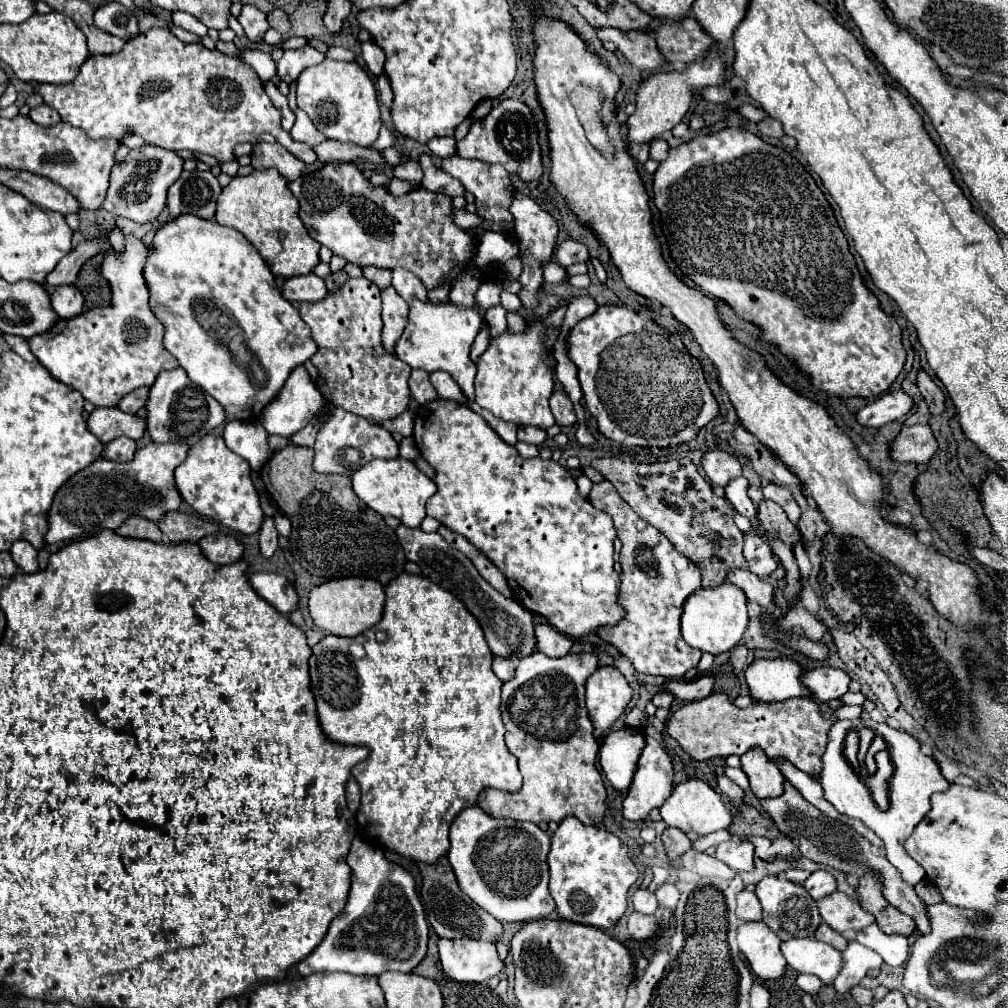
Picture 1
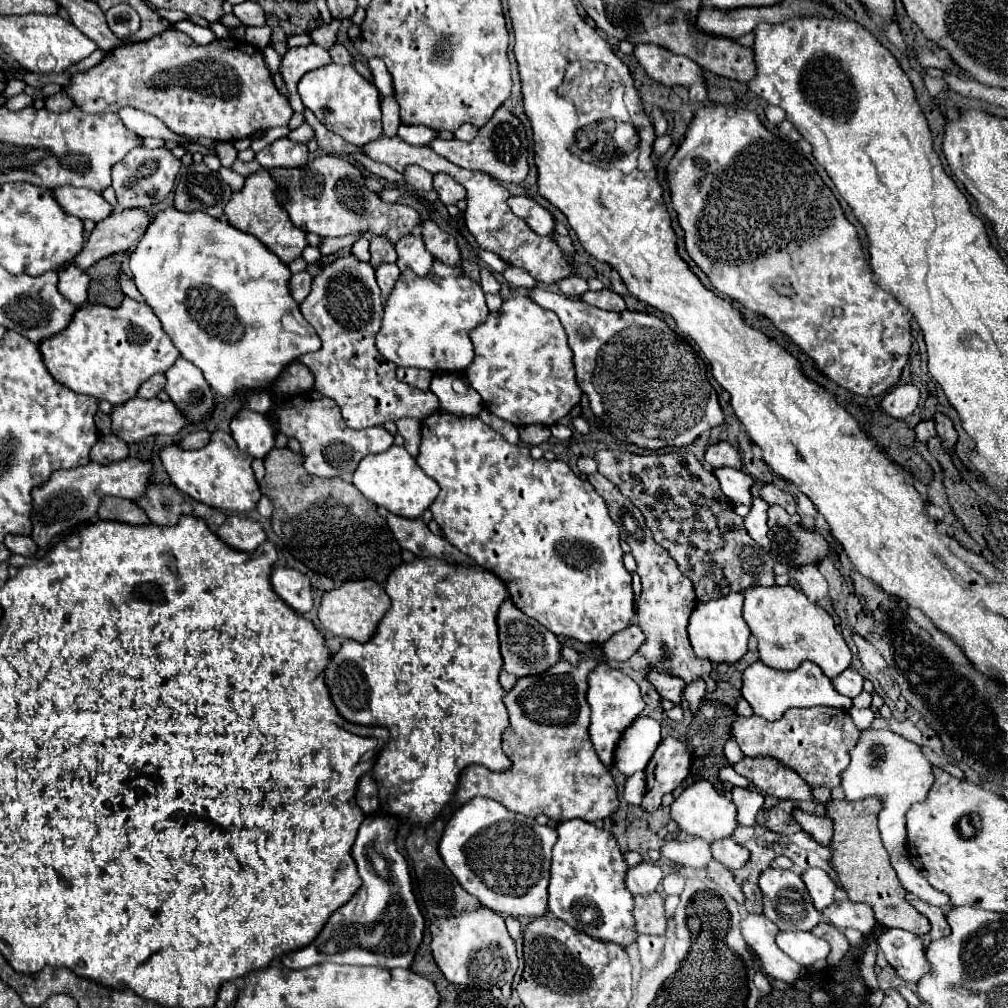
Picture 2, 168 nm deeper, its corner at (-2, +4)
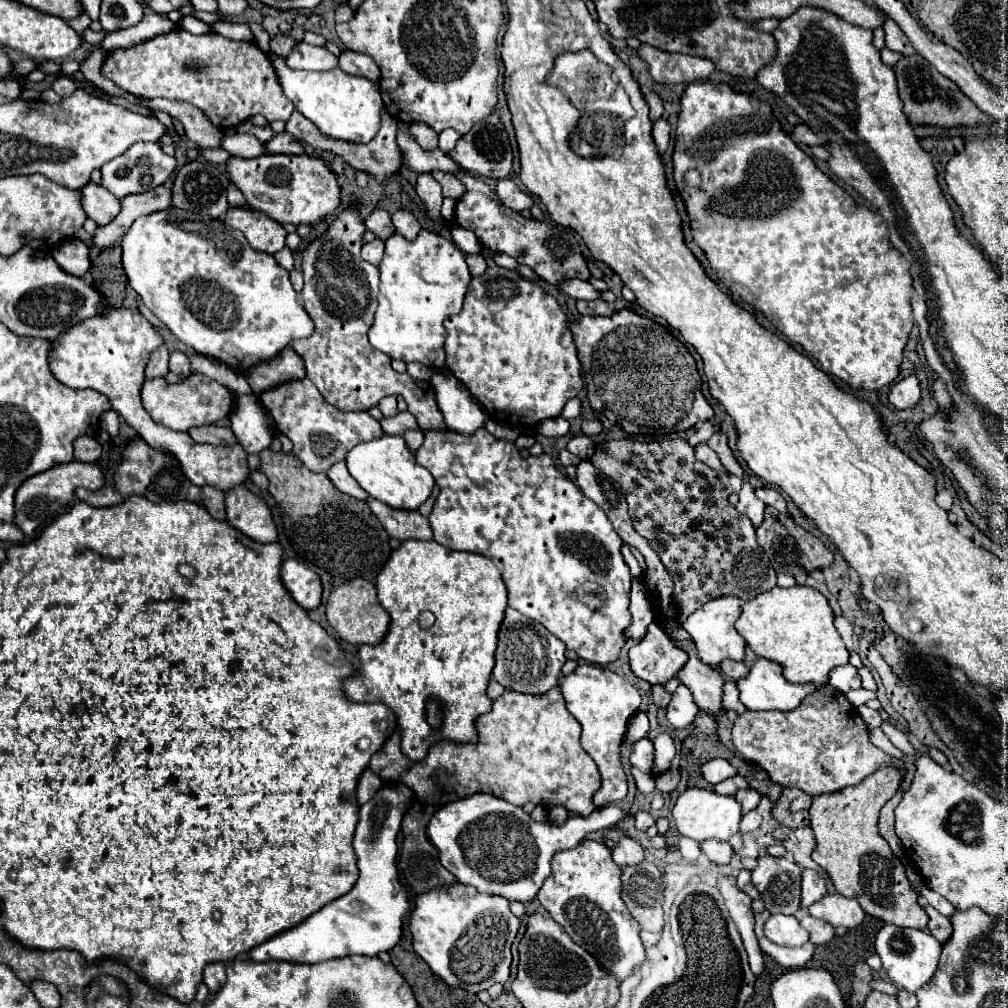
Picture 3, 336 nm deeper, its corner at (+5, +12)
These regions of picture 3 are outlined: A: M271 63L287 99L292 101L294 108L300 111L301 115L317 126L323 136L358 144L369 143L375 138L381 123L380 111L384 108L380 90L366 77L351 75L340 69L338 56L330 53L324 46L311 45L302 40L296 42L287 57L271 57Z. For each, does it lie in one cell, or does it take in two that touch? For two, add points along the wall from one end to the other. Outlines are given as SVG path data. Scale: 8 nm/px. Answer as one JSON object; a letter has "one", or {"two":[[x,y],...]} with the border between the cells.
{"A":{"two":[[284,58],[283,61],[289,67],[297,69],[320,71],[337,66]]}}

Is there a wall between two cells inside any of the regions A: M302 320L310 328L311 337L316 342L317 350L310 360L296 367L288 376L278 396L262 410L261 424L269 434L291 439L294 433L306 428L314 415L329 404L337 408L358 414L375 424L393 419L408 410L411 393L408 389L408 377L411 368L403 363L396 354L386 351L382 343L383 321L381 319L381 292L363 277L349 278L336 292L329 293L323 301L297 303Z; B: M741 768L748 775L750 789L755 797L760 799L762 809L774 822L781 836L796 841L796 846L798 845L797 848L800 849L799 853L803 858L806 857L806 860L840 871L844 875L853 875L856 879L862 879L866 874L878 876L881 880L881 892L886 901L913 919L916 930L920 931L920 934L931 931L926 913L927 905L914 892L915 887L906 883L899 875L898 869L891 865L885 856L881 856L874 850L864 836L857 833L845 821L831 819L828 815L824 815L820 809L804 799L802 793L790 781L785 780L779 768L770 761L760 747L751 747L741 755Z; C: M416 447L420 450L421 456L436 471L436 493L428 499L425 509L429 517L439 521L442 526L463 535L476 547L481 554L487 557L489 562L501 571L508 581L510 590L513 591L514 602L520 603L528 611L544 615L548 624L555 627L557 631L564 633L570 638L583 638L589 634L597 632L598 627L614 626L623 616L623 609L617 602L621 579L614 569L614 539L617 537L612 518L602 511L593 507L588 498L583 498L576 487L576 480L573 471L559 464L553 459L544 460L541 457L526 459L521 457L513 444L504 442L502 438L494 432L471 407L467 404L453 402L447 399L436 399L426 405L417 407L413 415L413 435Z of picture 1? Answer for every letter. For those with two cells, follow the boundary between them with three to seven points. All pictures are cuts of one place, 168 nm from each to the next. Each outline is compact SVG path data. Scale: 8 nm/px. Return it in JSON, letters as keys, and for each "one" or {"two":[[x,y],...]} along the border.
{"A":{"two":[[304,364],[305,370],[328,404]]},"B":{"two":[[785,780],[782,783],[782,791],[778,795],[760,799]]},"C":"one"}

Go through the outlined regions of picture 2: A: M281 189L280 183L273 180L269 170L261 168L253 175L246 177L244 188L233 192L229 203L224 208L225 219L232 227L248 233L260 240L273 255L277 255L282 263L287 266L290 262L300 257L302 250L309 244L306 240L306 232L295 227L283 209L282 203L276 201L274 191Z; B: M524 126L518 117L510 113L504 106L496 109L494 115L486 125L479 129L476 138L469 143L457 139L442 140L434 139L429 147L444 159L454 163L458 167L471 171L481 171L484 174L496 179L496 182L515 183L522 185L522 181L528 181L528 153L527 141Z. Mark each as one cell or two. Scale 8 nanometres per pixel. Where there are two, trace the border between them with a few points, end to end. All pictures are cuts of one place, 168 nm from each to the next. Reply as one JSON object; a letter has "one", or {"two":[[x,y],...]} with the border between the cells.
{"A":"one","B":"one"}

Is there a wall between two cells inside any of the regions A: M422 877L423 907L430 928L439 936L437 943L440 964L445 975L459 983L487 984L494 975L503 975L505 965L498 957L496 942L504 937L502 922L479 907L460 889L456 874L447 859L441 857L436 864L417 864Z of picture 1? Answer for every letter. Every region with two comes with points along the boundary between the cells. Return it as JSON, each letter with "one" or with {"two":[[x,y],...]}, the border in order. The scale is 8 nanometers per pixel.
{"A":{"two":[[439,938],[453,940],[466,937],[486,940],[495,944]]}}

